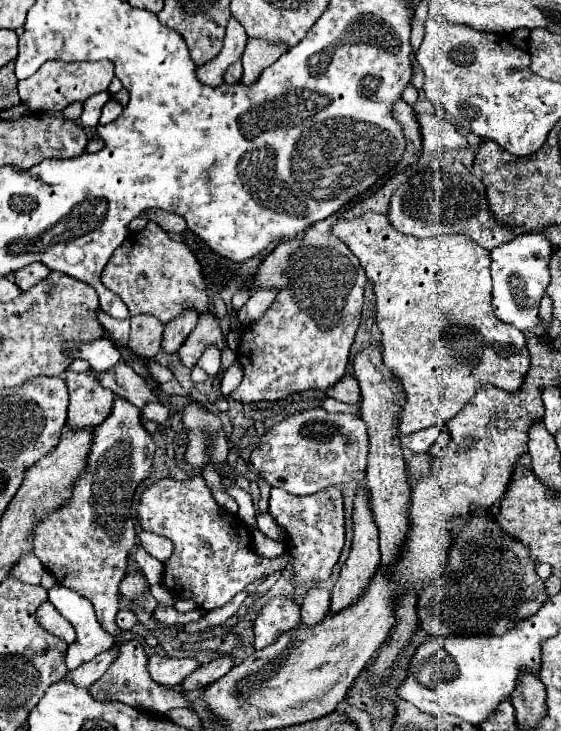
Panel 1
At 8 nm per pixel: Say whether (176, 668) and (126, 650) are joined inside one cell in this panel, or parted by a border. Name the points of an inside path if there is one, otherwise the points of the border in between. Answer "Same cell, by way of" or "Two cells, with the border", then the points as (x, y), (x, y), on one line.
Two cells, with the border (148, 653), (148, 662), (146, 662), (146, 666), (150, 678), (155, 683), (168, 687), (169, 689), (178, 689)

